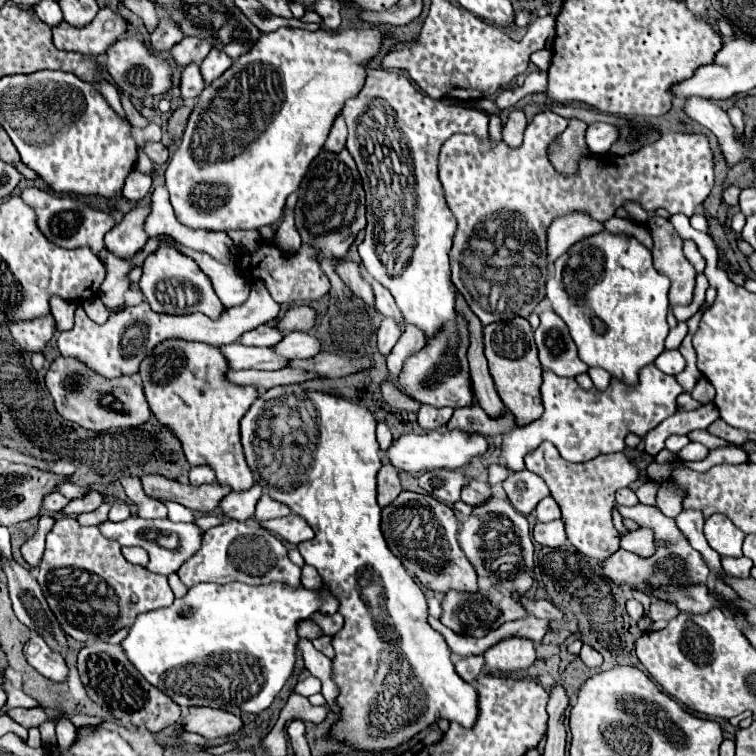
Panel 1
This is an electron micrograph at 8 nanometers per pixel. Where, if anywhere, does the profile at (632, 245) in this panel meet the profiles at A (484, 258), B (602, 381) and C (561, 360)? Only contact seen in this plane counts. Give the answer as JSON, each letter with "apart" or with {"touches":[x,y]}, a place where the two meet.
{"A":{"touches":[545,284]},"B":{"touches":[603,369]},"C":{"touches":[570,336]}}

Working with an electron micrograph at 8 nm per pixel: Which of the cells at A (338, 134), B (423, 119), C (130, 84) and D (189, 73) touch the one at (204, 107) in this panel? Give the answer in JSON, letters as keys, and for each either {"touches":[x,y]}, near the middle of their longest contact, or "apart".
{"A":{"touches":[329,129]},"B":{"touches":[356,93]},"C":"apart","D":{"touches":[199,95]}}

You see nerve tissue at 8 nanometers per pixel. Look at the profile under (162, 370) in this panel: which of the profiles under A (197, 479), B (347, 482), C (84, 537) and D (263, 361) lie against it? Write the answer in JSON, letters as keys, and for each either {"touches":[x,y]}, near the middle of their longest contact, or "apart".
{"A":{"touches":[209,467]},"B":{"touches":[241,442]},"C":"apart","D":{"touches":[224,358]}}

